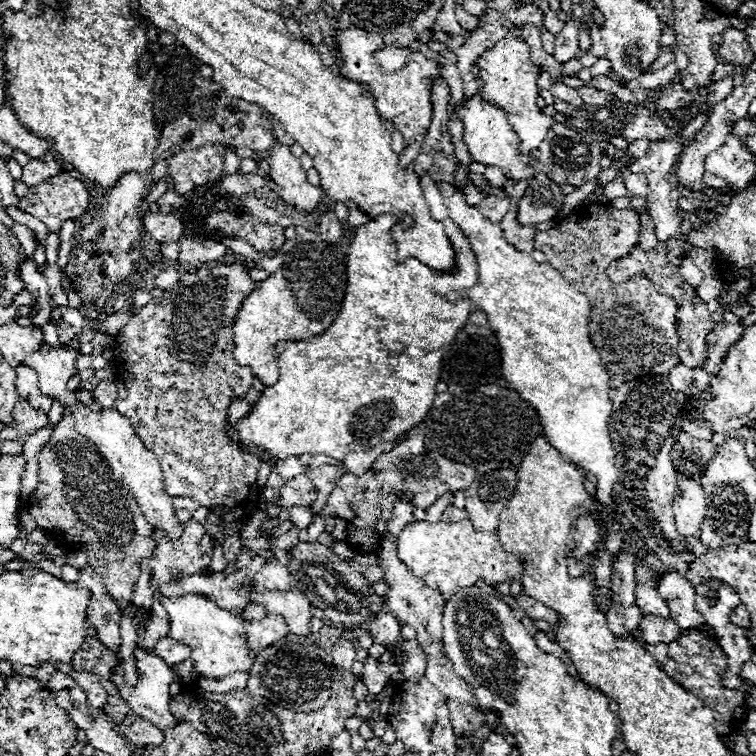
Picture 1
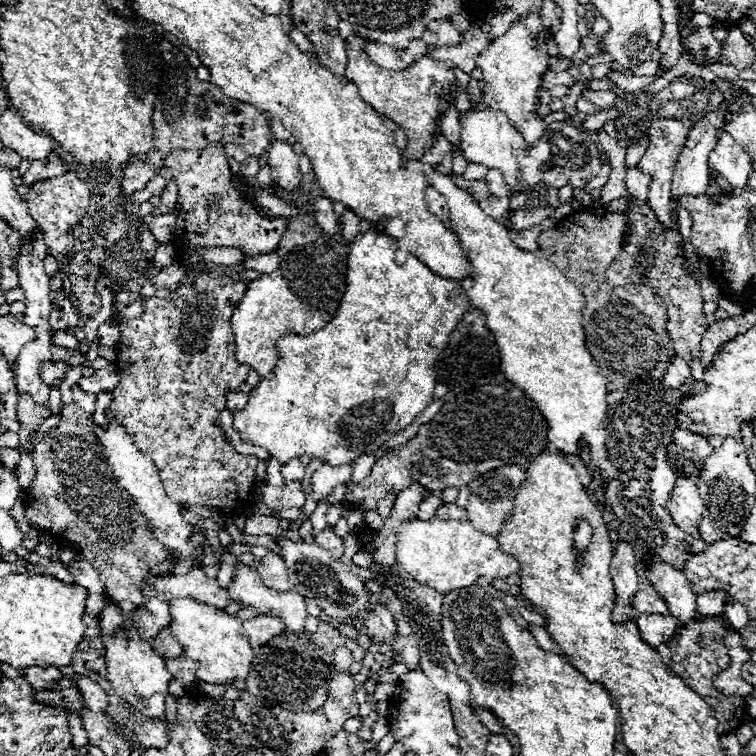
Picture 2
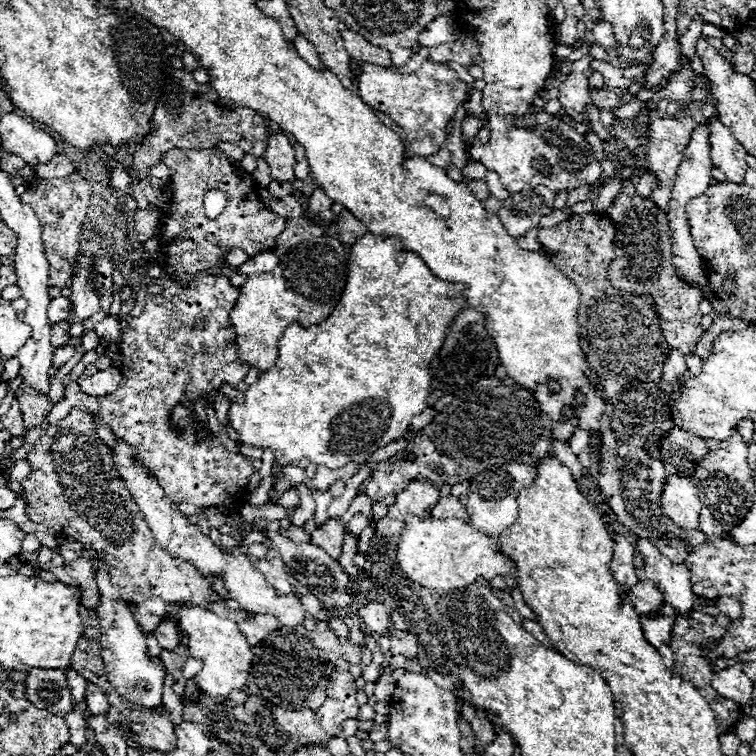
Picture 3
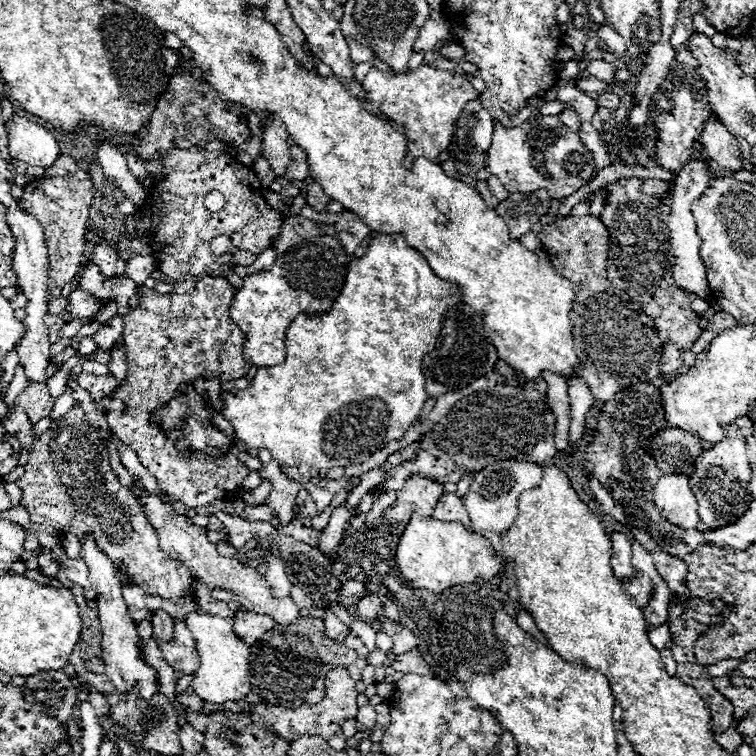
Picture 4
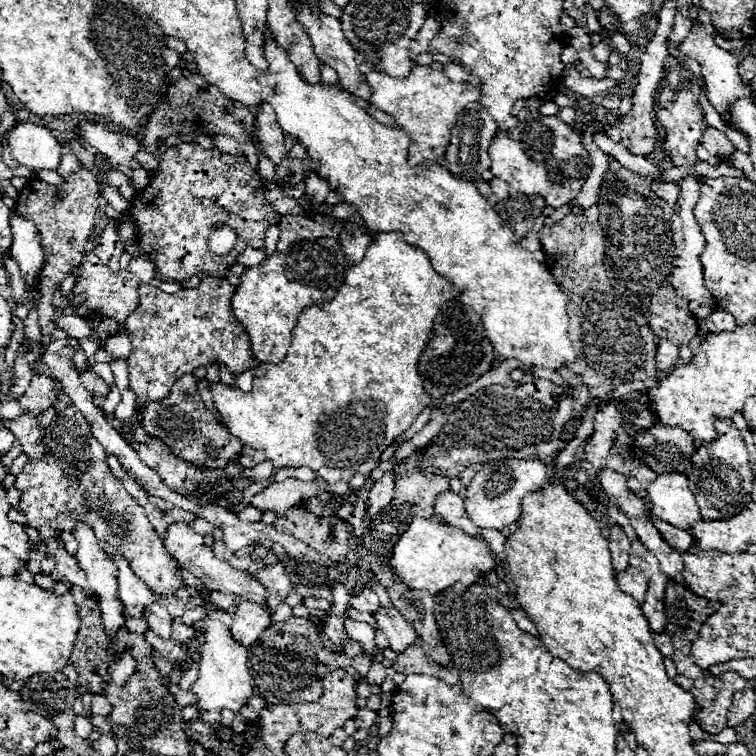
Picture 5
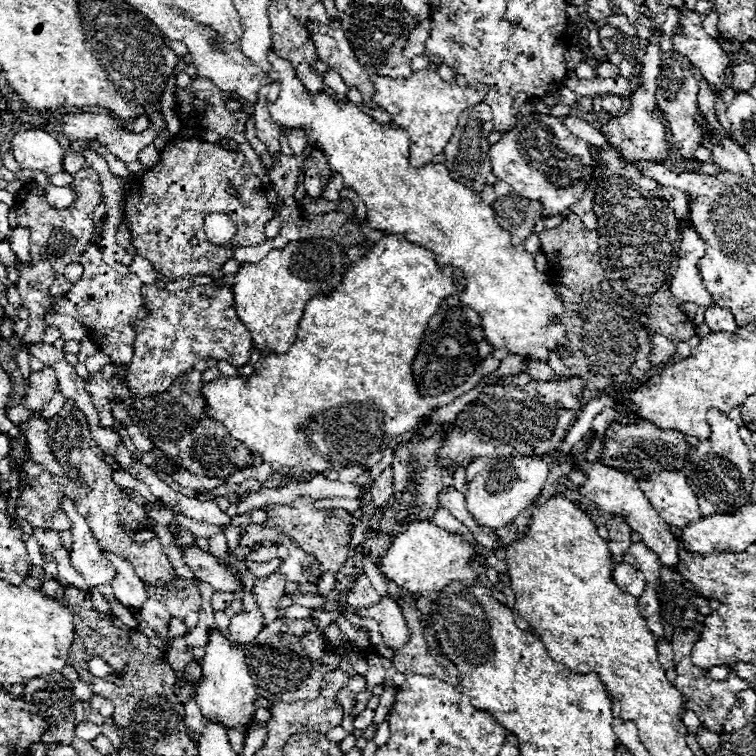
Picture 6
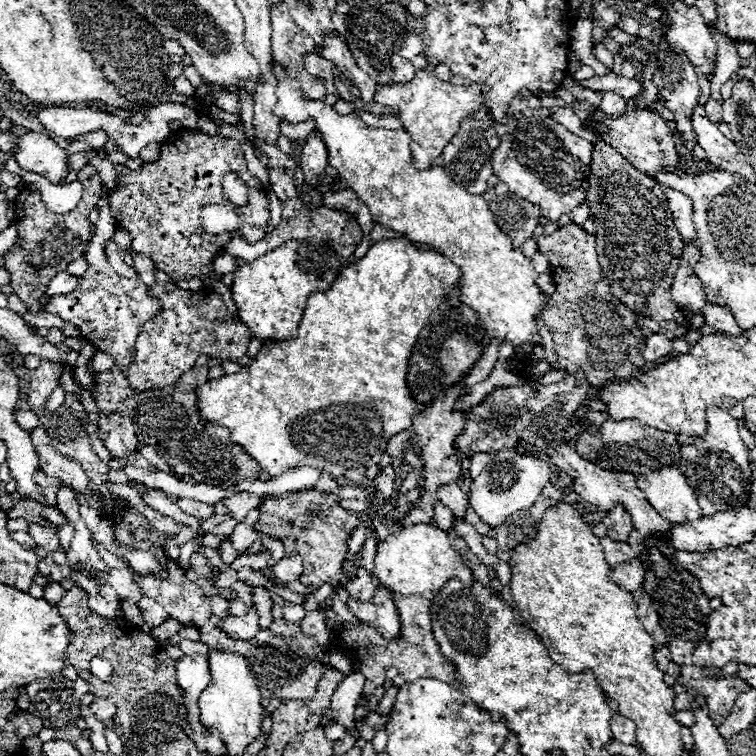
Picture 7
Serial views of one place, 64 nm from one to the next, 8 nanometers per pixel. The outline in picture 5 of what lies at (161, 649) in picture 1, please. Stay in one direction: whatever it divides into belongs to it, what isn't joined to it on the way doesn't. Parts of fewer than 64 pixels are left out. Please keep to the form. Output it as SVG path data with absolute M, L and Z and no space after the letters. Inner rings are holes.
M152 602L152 604L148 604L148 608L144 610L144 616L142 616L146 622L148 622L148 626L150 626L150 630L154 632L154 634L158 634L160 638L170 638L170 626L172 626L172 616L168 614L168 610L164 608L164 606L160 606L158 602Z

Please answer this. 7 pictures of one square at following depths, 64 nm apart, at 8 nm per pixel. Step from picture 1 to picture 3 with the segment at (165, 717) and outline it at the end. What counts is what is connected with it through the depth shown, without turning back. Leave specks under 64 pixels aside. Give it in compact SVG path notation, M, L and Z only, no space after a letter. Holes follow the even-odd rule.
M84 548L82 558L92 562L92 568L96 572L96 584L100 588L100 604L98 604L96 614L100 618L100 628L102 628L100 646L102 646L102 660L106 666L104 668L106 678L122 698L144 708L156 708L162 702L164 666L160 660L146 656L146 636L142 634L138 622L132 618L132 612L122 600L120 590L112 584L106 560L98 558L94 548Z

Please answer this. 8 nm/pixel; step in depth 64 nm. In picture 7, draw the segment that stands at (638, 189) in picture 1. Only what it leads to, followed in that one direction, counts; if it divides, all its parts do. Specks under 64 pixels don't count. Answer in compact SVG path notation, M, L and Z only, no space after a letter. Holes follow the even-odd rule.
M664 188L664 194L668 198L668 206L672 210L674 226L678 230L678 234L682 236L684 244L692 242L696 238L696 226L692 222L692 200L672 188Z

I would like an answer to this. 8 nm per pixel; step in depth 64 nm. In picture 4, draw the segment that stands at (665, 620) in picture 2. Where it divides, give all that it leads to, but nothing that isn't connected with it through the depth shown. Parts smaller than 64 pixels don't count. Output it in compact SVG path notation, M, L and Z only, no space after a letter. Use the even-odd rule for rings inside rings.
M648 624L648 636L650 636L652 644L656 644L656 648L660 648L660 650L672 646L672 638L670 638L670 632L668 632L668 624L664 624L660 628L654 628L654 626Z

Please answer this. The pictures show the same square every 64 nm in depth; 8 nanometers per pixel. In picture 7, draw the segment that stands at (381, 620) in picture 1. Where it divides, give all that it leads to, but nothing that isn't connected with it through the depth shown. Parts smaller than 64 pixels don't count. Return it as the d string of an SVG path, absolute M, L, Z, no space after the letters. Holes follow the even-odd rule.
M358 568L356 574L346 582L346 592L352 600L358 600L358 602L368 602L374 598L374 584L372 584L372 578L370 574L364 570L364 568Z

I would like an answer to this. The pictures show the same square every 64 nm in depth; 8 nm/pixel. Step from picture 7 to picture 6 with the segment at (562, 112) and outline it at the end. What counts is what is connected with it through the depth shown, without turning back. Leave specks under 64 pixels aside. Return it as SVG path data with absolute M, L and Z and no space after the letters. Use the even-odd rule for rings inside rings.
M570 114L570 116L566 116L562 122L564 122L564 126L566 126L574 136L580 136L580 140L586 140L588 144L598 146L598 148L608 148L608 142L606 142L604 134L598 132L592 124L580 120L578 116Z

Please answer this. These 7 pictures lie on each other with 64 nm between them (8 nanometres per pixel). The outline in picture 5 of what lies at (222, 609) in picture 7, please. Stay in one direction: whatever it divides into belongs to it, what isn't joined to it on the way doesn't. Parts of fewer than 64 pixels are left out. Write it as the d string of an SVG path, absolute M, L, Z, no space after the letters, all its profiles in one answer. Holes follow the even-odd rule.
M212 592L210 598L212 598L212 602L214 602L216 608L224 608L224 610L230 608L236 602L236 598L232 594L220 594L220 592Z

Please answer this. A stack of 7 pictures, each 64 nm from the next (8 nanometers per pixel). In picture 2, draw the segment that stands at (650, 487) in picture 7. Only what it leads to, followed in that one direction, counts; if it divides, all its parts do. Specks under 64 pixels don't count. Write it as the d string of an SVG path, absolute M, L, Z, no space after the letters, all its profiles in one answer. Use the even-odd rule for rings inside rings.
M690 478L676 480L672 498L666 504L666 508L682 532L698 534L698 520L702 518L706 506L698 494L698 486Z

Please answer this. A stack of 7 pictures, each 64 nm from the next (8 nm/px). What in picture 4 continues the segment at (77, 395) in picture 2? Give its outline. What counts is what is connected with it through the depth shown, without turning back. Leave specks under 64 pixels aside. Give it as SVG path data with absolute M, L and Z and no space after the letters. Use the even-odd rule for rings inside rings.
M220 276L196 278L194 290L172 298L152 288L140 286L140 302L128 312L124 320L122 340L126 344L126 384L118 388L116 398L104 398L96 402L96 408L106 412L106 420L116 436L130 446L140 462L156 476L160 488L170 500L182 502L188 508L210 506L232 494L242 480L248 476L248 468L234 456L224 458L206 454L182 454L174 442L166 440L164 434L150 424L150 414L158 406L174 398L174 392L182 382L194 382L198 376L228 378L236 380L248 374L252 362L244 356L244 332L230 318L230 304L236 296L236 288ZM66 388L66 390L64 390L64 394L56 398L56 404L54 404L54 410L50 412L52 420L54 420L54 418L58 418L60 414L68 412L68 408L72 408L72 406L76 406L76 400L72 398L72 390L70 390L70 388ZM126 408L126 412L124 412Z

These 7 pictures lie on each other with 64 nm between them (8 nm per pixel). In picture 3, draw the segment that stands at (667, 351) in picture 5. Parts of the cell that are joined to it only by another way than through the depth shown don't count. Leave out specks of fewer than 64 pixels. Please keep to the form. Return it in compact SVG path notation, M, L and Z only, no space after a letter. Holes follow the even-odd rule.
M670 350L668 358L664 362L664 368L662 368L662 378L668 384L674 384L674 382L680 382L686 374L688 374L688 366L684 362L684 356L676 350Z

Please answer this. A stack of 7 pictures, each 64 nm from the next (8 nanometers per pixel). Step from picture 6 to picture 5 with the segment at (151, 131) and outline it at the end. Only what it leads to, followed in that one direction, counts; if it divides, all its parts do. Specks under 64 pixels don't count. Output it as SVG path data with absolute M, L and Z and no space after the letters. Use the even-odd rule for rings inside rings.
M86 122L78 124L78 136L92 144L100 154L104 154L114 168L122 170L126 176L132 176L130 160L134 160L136 152L142 148L142 142L134 136L124 136L110 128L104 122Z

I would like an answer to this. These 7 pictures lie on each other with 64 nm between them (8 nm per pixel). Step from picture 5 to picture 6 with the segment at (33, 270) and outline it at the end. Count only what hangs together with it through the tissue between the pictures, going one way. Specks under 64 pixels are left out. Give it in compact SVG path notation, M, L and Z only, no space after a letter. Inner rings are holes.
M14 228L12 230L12 238L10 238L10 246L12 246L12 252L16 256L20 256L22 262L28 262L30 254L28 254L28 230L26 228Z

